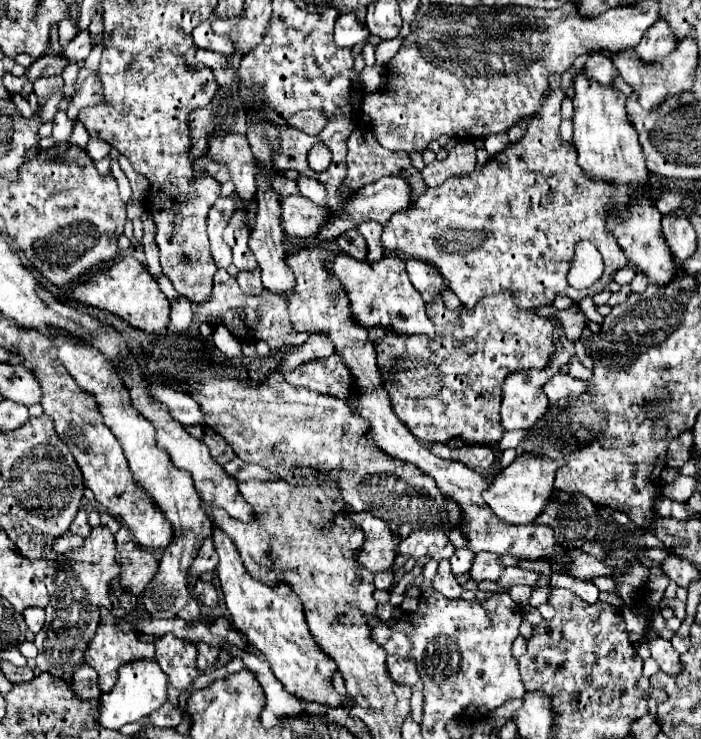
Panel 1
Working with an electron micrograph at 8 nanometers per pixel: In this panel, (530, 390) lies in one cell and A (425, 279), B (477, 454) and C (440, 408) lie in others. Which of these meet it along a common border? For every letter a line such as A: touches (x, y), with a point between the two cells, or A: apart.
A: apart
B: apart
C: touches (501, 391)

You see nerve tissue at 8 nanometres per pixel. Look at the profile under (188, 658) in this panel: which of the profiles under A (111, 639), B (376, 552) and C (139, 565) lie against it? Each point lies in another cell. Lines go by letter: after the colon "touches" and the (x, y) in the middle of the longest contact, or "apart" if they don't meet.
A: touches (154, 649)
B: apart
C: apart

